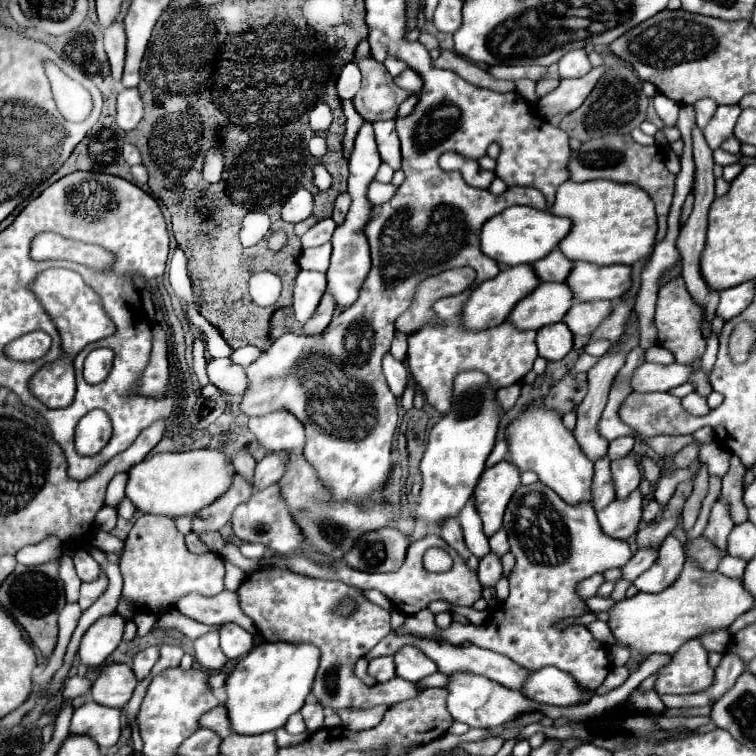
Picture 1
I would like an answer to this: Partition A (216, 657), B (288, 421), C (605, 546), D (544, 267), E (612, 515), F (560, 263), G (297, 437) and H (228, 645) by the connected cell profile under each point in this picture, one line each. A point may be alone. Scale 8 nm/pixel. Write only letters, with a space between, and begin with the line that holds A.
A
B G
C
D F
E
H

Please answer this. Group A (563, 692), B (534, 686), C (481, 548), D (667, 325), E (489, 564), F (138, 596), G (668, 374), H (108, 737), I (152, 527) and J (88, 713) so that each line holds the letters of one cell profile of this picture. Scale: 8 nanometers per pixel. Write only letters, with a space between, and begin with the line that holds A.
A B
C
D
E
F I
G
H J

